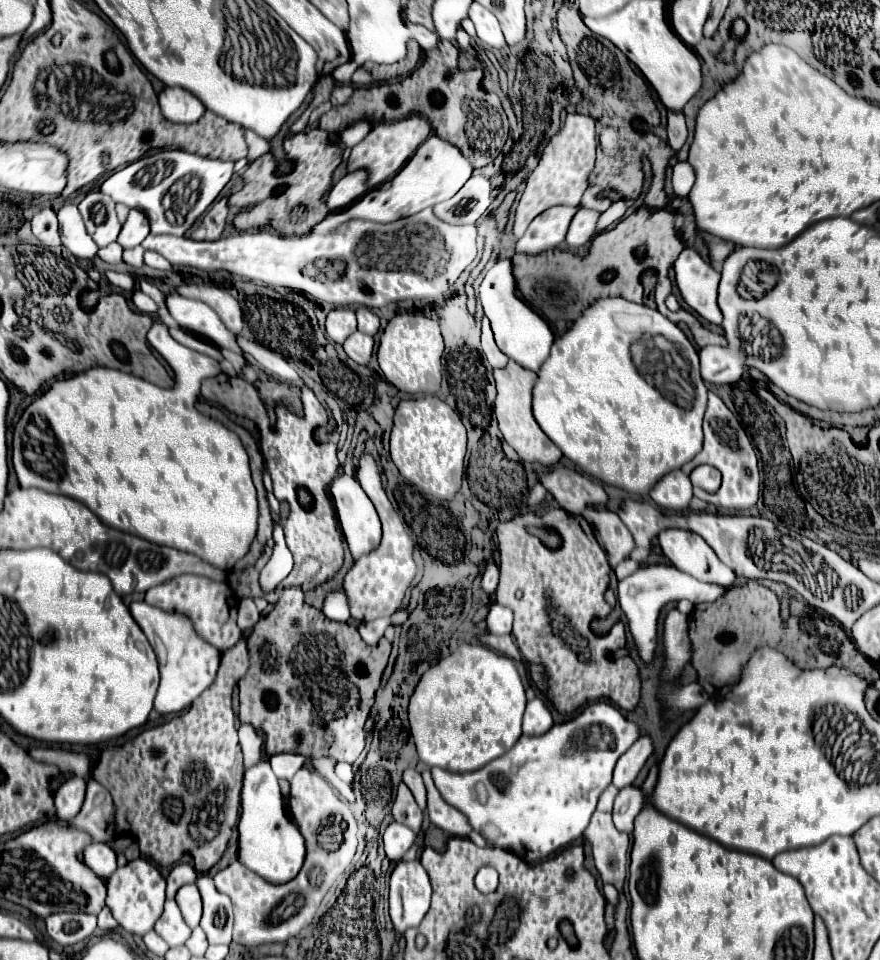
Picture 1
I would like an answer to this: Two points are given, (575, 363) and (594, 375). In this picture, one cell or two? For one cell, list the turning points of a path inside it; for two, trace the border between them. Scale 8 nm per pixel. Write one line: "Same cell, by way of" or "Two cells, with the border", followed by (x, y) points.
Same cell, by way of (584, 368)

